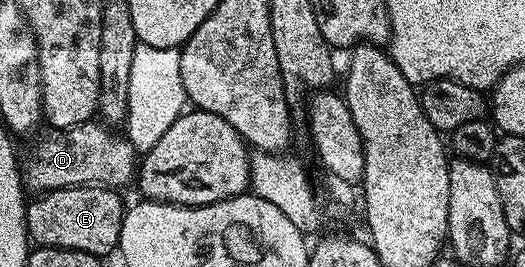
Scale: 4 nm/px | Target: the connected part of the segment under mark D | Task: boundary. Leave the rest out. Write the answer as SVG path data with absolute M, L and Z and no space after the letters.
M89 122L59 130L48 130L45 136L37 135L28 153L23 153L19 161L22 183L29 193L43 194L59 188L82 188L99 186L113 190L124 190L128 183L133 183L138 172L138 153L124 134L105 126L100 122Z

